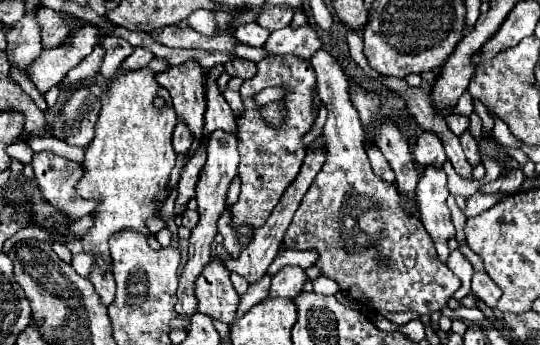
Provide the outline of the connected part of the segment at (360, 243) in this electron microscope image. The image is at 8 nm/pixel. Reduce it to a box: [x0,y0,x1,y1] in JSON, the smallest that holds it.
[285,50,461,326]

